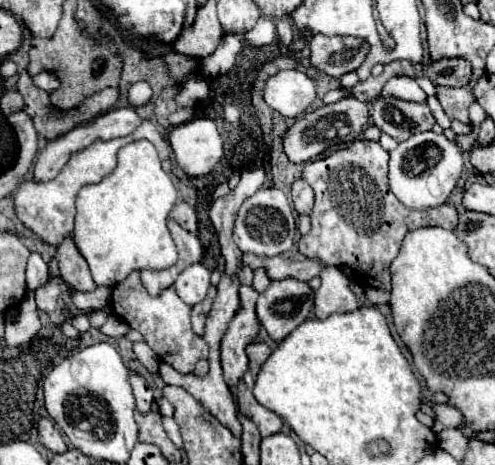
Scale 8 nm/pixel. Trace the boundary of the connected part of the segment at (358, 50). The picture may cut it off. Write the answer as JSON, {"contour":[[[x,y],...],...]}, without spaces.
{"contour":[[[314,35],[310,41],[310,63],[332,77],[342,77],[348,71],[356,71],[368,51],[370,45],[358,37]]]}

